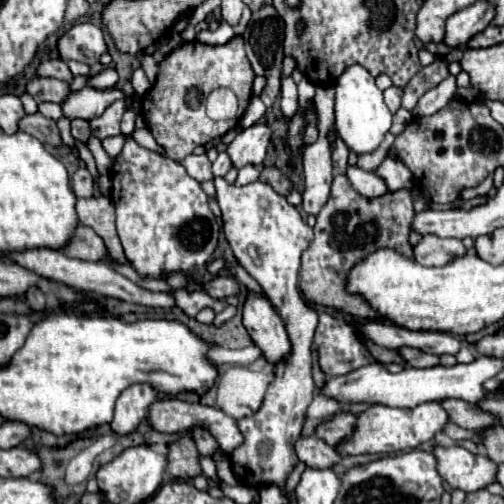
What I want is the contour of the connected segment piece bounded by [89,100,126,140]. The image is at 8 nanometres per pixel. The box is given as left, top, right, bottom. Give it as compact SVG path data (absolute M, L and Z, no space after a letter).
M116 100L114 104L108 106L100 117L89 121L93 135L103 140L120 134L120 118L122 118L124 108L126 108L126 102Z

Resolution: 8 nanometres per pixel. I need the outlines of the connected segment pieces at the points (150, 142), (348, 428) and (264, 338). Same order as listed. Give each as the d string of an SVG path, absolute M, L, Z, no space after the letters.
M142 128L142 130L136 130L136 132L132 134L132 136L134 136L134 138L136 138L136 142L140 142L142 146L148 146L148 148L152 148L152 150L156 150L156 152L164 154L164 148L156 144L156 140L152 138L152 134L150 134L150 130L148 130L148 128Z
M340 412L332 420L322 422L316 428L316 436L322 438L324 442L328 442L330 446L338 446L342 440L346 440L354 434L354 428L356 428L356 414Z
M250 292L244 304L244 326L270 364L278 364L292 354L284 322L262 294Z

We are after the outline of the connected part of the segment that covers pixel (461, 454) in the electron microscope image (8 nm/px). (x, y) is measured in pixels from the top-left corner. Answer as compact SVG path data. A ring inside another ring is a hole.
M436 446L434 454L438 458L440 476L452 488L460 488L464 492L476 492L496 482L498 464L482 452L472 454L462 446L452 448Z

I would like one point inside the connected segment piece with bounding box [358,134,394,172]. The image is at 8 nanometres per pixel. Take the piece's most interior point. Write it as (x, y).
(369, 162)

